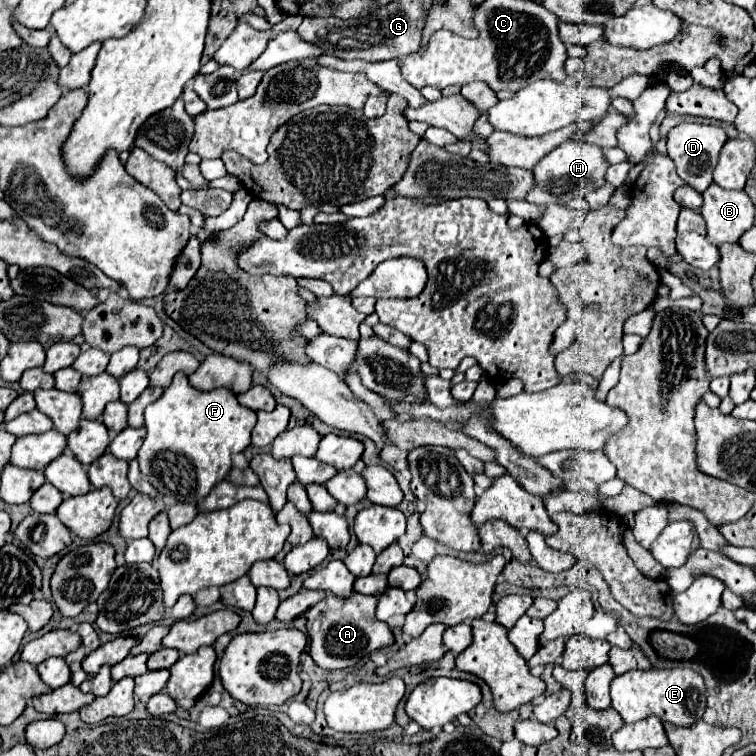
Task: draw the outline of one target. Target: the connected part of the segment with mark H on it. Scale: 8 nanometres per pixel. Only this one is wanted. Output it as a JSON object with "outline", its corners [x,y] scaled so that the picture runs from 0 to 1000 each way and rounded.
{"outline":[[[757,184],[735,194],[730,202],[725,202],[706,224],[709,234],[709,247],[698,255],[696,266],[717,271],[717,269],[743,269],[749,271],[751,266],[762,261],[775,261],[778,255],[794,250],[799,245],[799,229],[804,226],[804,213],[796,202],[794,194],[778,192],[772,187]]]}

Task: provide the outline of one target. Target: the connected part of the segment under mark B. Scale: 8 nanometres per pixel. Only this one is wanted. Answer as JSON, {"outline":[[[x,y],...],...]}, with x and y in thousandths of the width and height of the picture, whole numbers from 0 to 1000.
{"outline":[[[942,242],[931,253],[926,282],[934,292],[937,319],[944,324],[976,319],[979,311],[997,298],[997,271],[984,250],[952,250],[952,245]]]}

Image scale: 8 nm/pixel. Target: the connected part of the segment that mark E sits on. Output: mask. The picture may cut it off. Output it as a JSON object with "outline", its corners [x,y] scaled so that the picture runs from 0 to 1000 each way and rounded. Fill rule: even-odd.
{"outline":[[[913,882],[892,885],[836,885],[825,893],[817,893],[810,901],[810,935],[823,946],[828,956],[841,956],[860,946],[870,946],[876,954],[907,962],[923,954],[934,938],[934,906],[926,890]]]}

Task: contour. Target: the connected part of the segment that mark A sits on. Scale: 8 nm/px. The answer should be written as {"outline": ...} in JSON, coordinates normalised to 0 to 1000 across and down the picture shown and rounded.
{"outline":[[[439,782],[431,784],[431,792],[418,798],[405,811],[405,829],[410,843],[410,866],[426,885],[458,885],[479,874],[497,858],[513,856],[521,851],[521,840],[516,829],[495,816],[497,808],[497,790],[466,784],[460,792],[442,787]]]}

